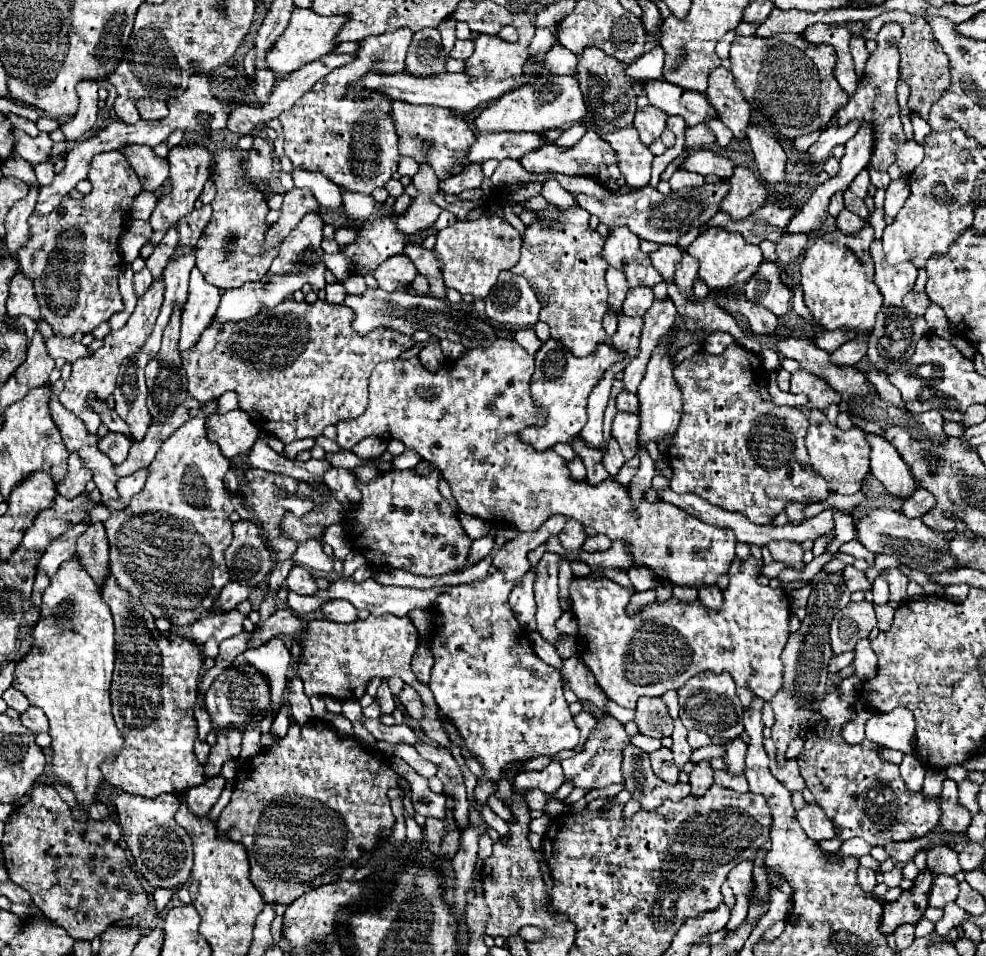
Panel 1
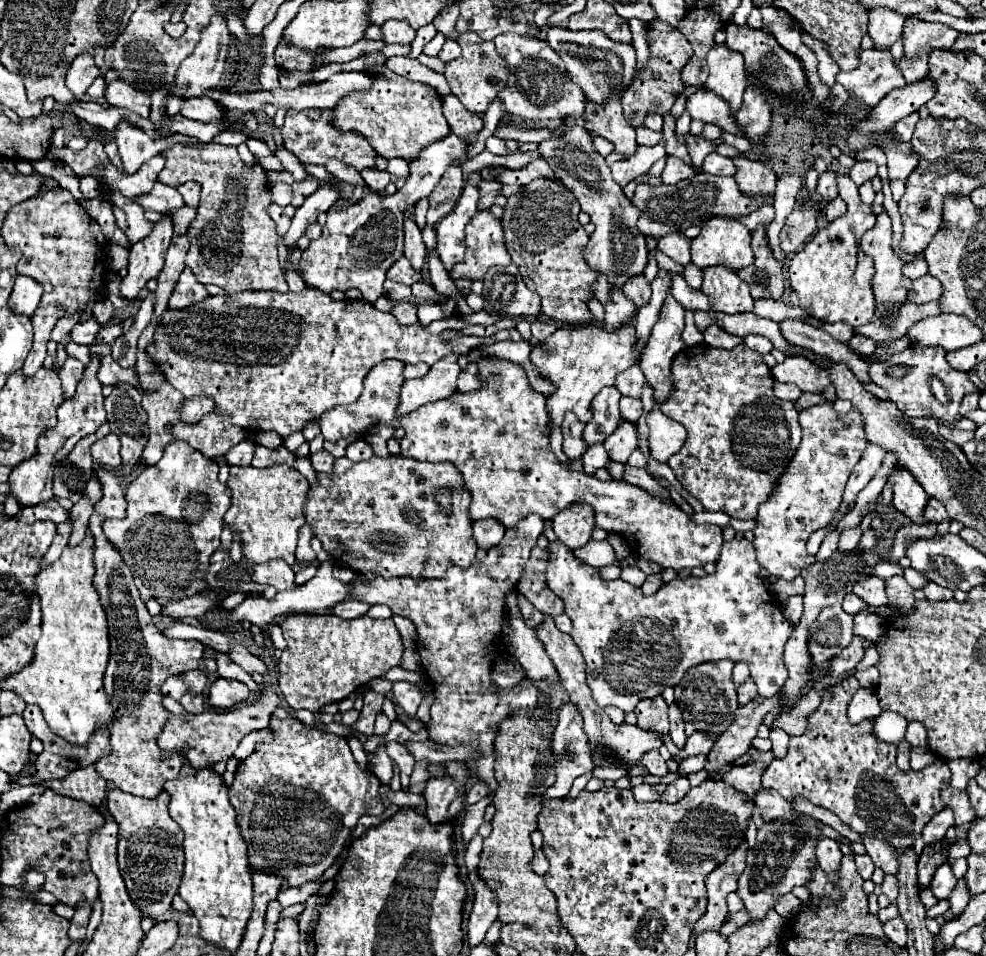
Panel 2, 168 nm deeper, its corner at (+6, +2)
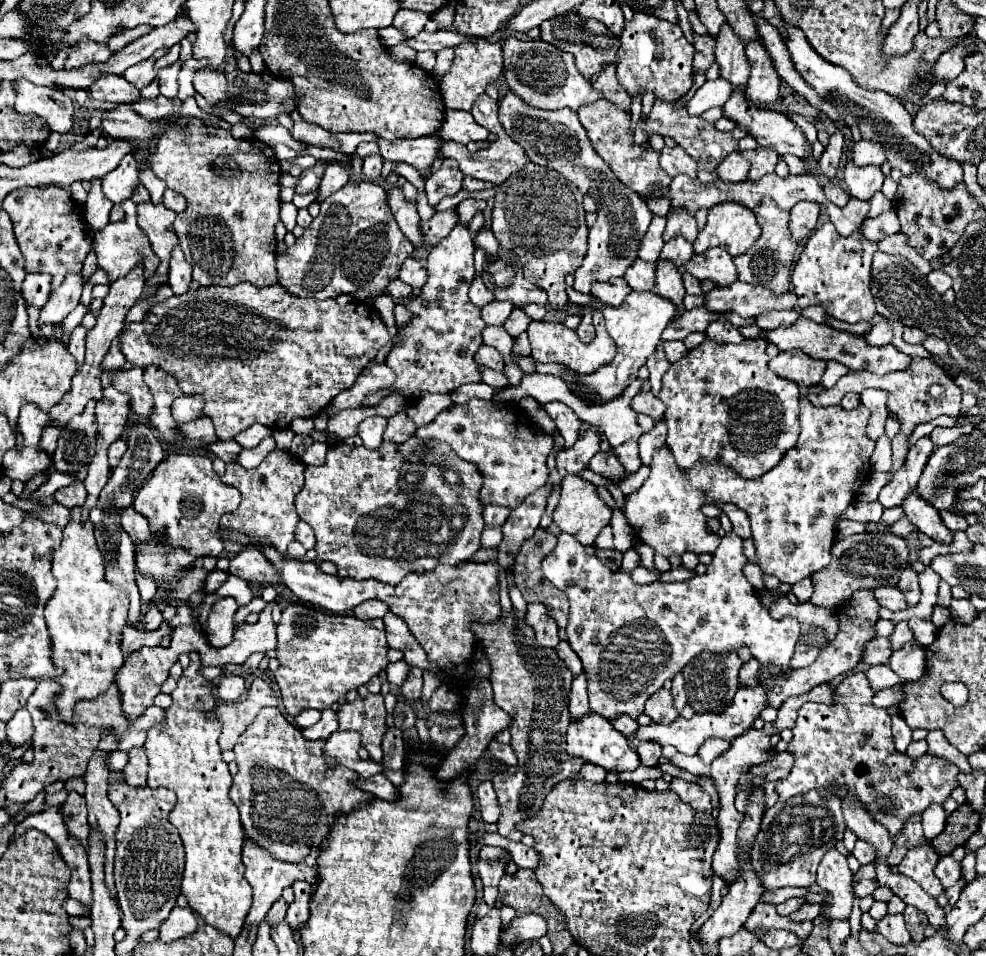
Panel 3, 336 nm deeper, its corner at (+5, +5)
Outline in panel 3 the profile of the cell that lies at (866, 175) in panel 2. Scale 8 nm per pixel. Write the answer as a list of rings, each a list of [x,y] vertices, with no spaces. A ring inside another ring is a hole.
[[[862,138],[854,144],[852,160],[860,166],[866,166],[866,164],[878,164],[880,166],[886,160],[884,146],[876,138]]]

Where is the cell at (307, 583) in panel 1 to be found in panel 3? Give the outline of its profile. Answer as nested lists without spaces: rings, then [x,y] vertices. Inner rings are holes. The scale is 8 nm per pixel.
[[[248,548],[230,556],[228,572],[244,578],[246,582],[278,584],[278,576],[274,576],[274,570],[270,568],[270,564],[266,564],[266,558],[256,548]]]

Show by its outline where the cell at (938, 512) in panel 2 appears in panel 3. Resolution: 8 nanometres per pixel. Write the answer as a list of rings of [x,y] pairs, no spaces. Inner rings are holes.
[[[940,512],[944,524],[952,530],[952,532],[958,532],[958,530],[966,530],[968,528],[968,522],[964,516],[954,516],[954,512]]]

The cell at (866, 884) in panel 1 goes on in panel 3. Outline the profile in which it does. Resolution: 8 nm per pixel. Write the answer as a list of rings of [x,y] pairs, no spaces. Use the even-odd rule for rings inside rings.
[[[858,840],[856,846],[854,846],[854,850],[852,850],[852,854],[854,854],[856,860],[864,866],[864,864],[870,864],[870,862],[874,860],[874,856],[876,856],[874,850],[876,850],[876,848],[874,848],[872,844],[868,844],[868,842],[864,842],[864,840]]]

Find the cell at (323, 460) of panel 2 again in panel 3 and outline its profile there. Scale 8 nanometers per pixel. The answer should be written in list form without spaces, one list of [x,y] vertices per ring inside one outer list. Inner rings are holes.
[[[314,442],[302,456],[302,462],[304,464],[322,464],[324,462],[324,456],[326,456],[326,450],[328,450],[328,444],[318,444]]]

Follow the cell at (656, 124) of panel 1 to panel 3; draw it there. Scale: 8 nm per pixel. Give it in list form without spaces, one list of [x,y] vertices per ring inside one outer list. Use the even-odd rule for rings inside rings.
[[[644,12],[634,14],[634,20],[626,22],[620,38],[618,48],[618,62],[616,72],[620,84],[626,88],[630,96],[644,94],[652,90],[656,98],[662,100],[680,100],[692,86],[692,58],[694,46],[684,38],[678,24],[670,24],[666,20],[646,16]]]

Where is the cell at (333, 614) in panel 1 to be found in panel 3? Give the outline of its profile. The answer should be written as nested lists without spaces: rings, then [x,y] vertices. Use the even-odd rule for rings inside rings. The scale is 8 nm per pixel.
[[[366,600],[362,604],[358,604],[358,608],[354,608],[356,618],[360,620],[374,620],[374,618],[384,618],[384,614],[388,612],[388,604],[384,604],[382,600]]]

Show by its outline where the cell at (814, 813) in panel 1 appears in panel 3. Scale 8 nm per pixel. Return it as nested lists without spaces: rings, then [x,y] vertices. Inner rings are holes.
[[[836,848],[824,854],[818,866],[816,884],[834,896],[830,908],[824,908],[820,916],[828,920],[848,920],[852,912],[852,902],[854,902],[852,870],[848,868],[846,856],[842,856]]]

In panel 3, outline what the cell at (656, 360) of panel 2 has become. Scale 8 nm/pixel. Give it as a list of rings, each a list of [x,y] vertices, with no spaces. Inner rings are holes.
[[[658,260],[656,264],[656,292],[668,300],[672,300],[678,308],[678,314],[684,312],[682,300],[686,296],[682,284],[682,270],[676,268],[668,260]]]

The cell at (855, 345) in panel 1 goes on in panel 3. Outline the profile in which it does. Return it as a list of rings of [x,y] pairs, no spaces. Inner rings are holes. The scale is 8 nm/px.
[[[880,320],[872,332],[866,336],[868,344],[874,344],[874,346],[882,346],[882,344],[890,344],[892,342],[892,328],[888,326],[886,320]]]

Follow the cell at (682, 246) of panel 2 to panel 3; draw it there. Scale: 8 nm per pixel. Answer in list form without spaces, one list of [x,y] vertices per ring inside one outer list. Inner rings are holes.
[[[674,208],[674,212],[670,212],[666,216],[666,230],[664,230],[664,242],[672,240],[676,234],[686,236],[686,240],[694,242],[698,236],[698,226],[696,220],[690,212],[686,212],[686,208]]]

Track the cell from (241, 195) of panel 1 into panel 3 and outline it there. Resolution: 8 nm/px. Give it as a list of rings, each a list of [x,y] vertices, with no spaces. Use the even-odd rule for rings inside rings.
[[[188,118],[188,124],[186,128],[168,128],[164,132],[164,136],[160,136],[158,140],[158,148],[156,148],[156,154],[152,156],[150,160],[150,166],[154,170],[154,174],[164,180],[168,184],[168,188],[180,192],[184,198],[186,198],[186,210],[182,214],[176,216],[172,228],[180,240],[180,248],[184,250],[184,256],[188,260],[188,264],[192,266],[192,278],[200,282],[200,286],[234,286],[234,284],[242,284],[242,282],[250,282],[258,288],[262,286],[270,286],[270,284],[276,284],[276,268],[274,268],[274,256],[276,256],[276,240],[274,240],[274,226],[280,222],[280,216],[278,216],[278,210],[280,210],[280,162],[274,154],[274,150],[264,144],[262,140],[258,138],[242,138],[242,140],[236,140],[230,130],[224,130],[224,128],[208,128],[208,124],[204,124],[200,118]]]

